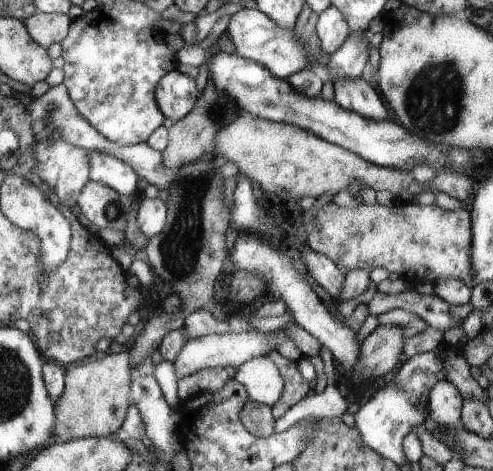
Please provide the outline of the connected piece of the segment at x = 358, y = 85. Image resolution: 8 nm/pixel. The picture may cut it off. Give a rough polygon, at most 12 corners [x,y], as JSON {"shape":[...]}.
{"shape":[[362,77],[338,78],[334,102],[376,122],[390,114]]}

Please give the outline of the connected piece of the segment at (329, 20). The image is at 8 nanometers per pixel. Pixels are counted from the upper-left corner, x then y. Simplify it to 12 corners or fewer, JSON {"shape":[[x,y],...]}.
{"shape":[[331,4],[319,14],[321,51],[331,57],[346,42],[350,28]]}

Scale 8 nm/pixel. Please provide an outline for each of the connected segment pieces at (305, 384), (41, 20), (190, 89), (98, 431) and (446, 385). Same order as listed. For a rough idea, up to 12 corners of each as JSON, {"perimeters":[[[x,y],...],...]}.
{"perimeters":[[[277,350],[268,352],[284,380],[280,400],[272,407],[278,420],[310,392],[297,362]],[[36,12],[20,20],[43,47],[67,37],[67,14]],[[172,71],[159,82],[155,99],[175,123],[198,104],[190,76]],[[129,352],[67,368],[57,442],[122,428]],[[448,379],[431,390],[430,418],[445,429],[462,416],[460,390]]]}

